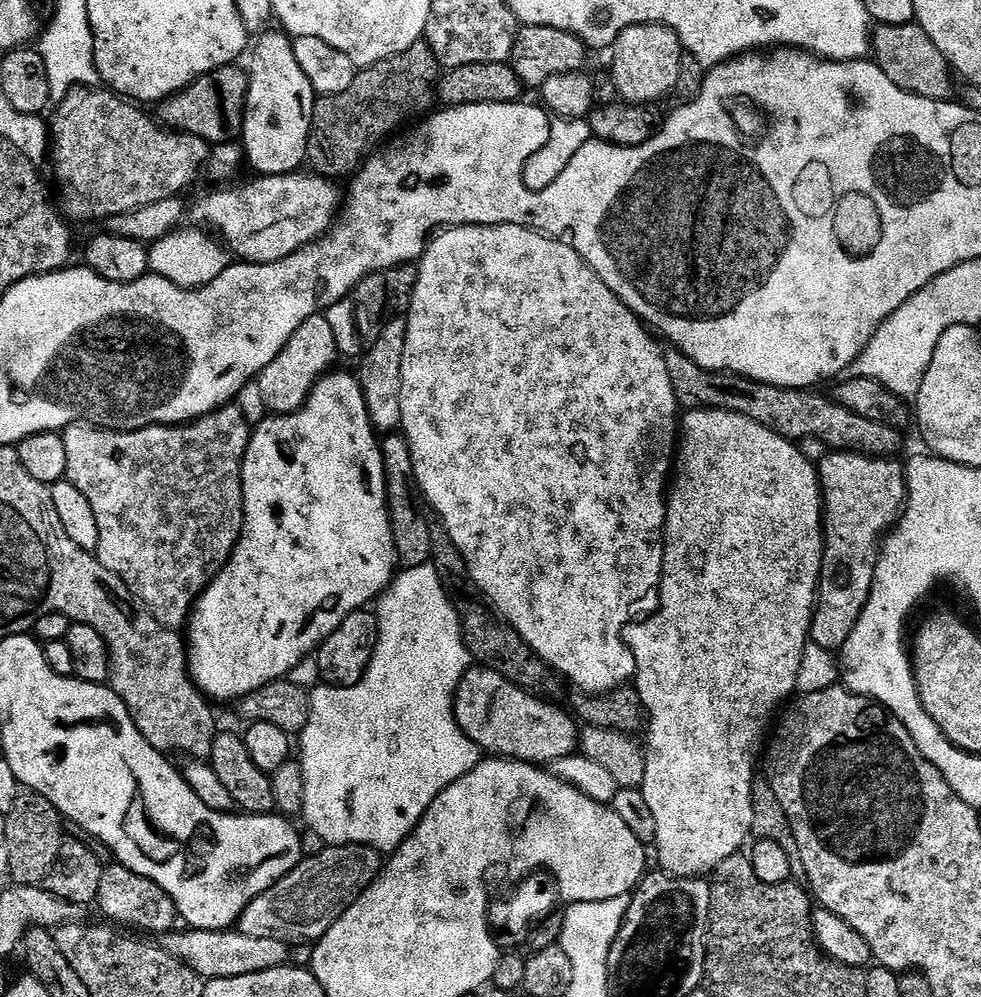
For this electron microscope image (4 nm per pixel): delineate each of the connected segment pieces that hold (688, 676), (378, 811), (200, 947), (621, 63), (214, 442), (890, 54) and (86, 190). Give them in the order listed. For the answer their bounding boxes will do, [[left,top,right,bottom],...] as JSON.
[[624,408,826,878],[298,562,482,850],[159,930,288,981],[612,24,686,106],[62,406,253,630],[871,22,954,100],[50,91,210,218]]

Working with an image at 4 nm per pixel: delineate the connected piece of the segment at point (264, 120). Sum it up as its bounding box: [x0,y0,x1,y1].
[242,30,318,177]

